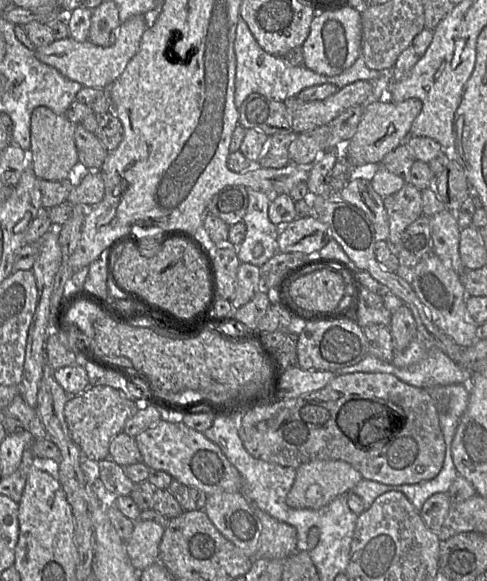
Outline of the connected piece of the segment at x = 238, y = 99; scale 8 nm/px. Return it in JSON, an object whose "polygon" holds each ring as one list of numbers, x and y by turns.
{"polygon":[[240,17,236,27,234,41,234,52,236,57,235,75,235,98,234,102,239,108,246,98,253,93,259,93,269,99,285,102,295,98,298,93,306,88,321,85,333,84,339,89,359,80,375,81,382,75,380,70,369,69,360,55,351,67,337,76,324,76,317,74,305,66,289,65,284,58,274,56,264,51,255,40,248,28,247,23]]}

